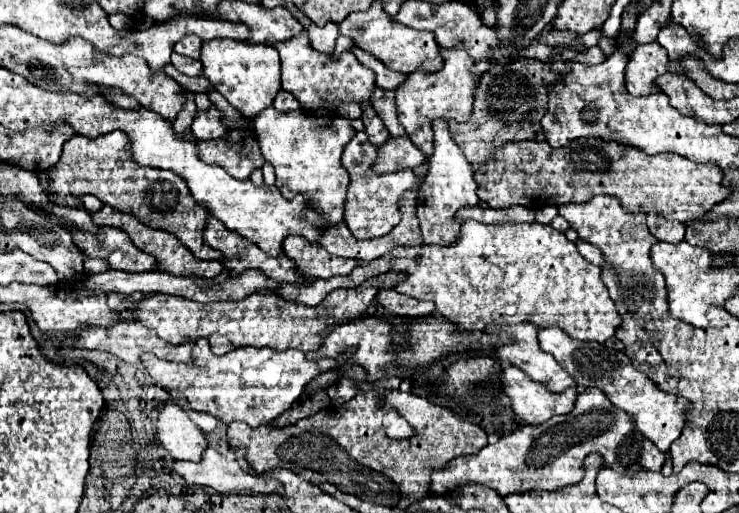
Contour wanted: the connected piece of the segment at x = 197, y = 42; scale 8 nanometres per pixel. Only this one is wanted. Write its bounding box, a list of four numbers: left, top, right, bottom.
[175,34,203,60]

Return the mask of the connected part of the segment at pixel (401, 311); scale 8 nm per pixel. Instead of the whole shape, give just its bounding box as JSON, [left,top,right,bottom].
[377,290,435,318]

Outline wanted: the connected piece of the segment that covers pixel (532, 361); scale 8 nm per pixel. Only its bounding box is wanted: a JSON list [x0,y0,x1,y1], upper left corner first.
[485,322,577,392]

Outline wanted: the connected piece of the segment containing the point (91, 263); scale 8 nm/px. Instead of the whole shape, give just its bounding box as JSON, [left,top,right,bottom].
[83,258,109,274]

